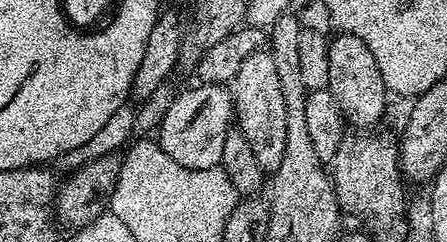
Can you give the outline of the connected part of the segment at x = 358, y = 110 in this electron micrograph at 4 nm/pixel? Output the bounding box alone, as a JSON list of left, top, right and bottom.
[327,34,390,130]

